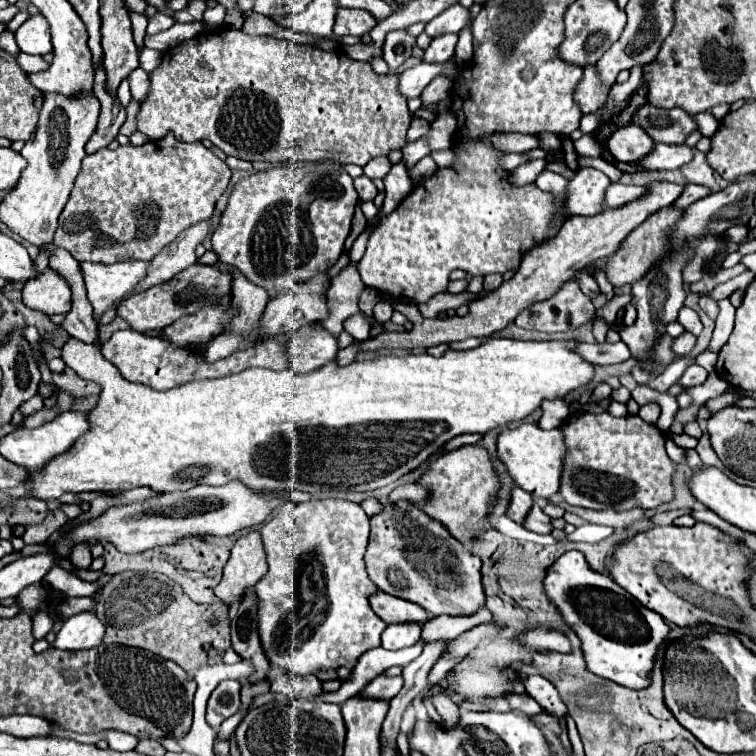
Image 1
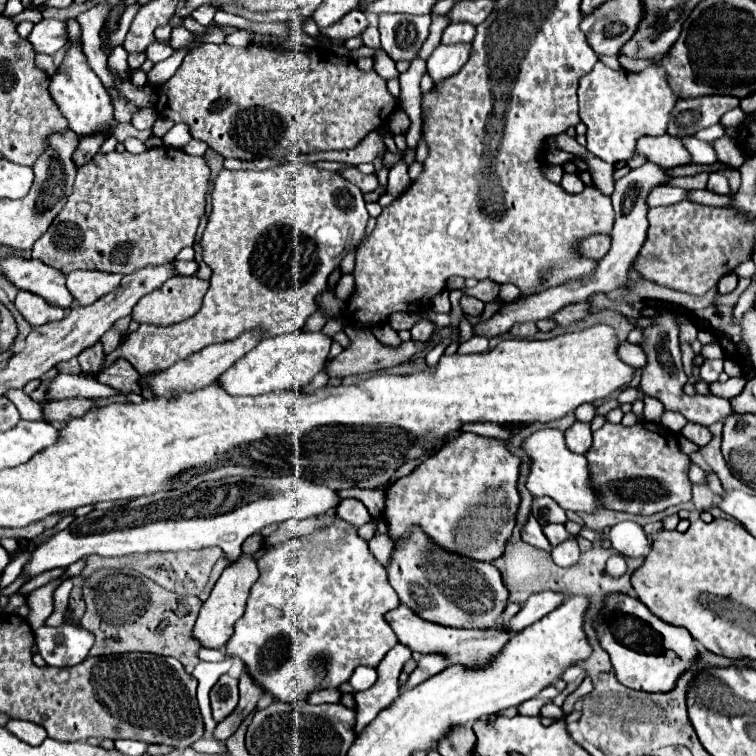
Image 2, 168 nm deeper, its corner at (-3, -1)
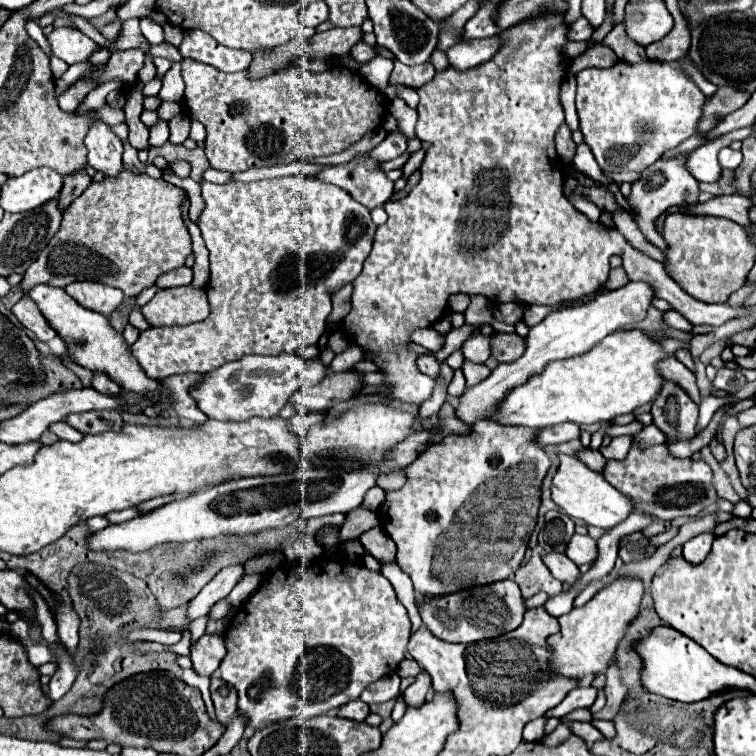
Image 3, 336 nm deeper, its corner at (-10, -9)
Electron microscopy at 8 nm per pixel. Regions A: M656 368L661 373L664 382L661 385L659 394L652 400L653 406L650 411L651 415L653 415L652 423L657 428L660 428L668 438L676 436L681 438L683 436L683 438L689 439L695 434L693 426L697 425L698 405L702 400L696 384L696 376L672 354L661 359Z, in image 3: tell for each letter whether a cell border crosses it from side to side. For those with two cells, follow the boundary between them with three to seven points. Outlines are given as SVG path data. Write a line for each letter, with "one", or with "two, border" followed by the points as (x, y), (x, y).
A: two, border (664, 380), (671, 379), (677, 382), (697, 405)

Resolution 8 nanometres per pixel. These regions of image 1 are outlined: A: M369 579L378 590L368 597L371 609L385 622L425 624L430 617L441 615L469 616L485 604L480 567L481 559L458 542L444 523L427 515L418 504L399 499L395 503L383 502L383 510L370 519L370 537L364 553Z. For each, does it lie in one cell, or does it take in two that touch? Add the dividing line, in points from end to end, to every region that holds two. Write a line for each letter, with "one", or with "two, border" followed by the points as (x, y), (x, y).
A: two, border (378, 590), (383, 590), (389, 594), (415, 602), (430, 616)

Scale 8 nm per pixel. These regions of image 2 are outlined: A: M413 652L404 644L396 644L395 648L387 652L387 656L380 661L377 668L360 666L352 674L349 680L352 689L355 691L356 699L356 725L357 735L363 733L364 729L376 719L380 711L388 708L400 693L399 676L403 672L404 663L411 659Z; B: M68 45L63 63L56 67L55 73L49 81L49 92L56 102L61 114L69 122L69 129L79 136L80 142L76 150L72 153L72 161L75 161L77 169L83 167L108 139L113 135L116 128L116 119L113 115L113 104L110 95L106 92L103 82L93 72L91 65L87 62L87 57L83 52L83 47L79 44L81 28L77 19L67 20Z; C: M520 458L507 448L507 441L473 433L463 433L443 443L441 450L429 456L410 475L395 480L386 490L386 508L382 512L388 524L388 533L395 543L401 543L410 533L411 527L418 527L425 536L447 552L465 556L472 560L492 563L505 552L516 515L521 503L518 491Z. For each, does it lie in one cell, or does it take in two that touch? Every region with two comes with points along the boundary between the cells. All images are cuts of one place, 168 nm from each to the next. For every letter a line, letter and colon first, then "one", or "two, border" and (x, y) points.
A: two, border (376, 668), (377, 679), (375, 683), (367, 689), (355, 692)
B: two, border (106, 138), (101, 133), (97, 133), (85, 135), (80, 139)
C: one

